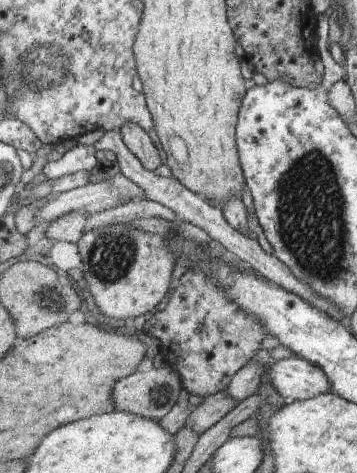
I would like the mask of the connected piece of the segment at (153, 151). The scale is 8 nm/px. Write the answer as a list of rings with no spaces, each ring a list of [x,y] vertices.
[[[128,123],[121,128],[122,138],[128,150],[137,156],[143,167],[150,172],[163,165],[161,152],[157,150],[155,142],[139,124]]]

